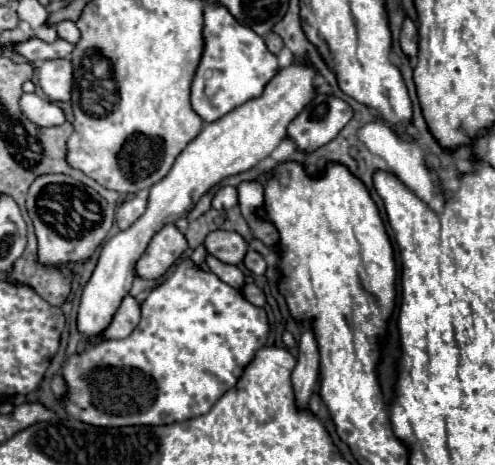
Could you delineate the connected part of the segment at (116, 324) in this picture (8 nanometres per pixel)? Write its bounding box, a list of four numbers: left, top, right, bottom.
[104,296,140,338]

